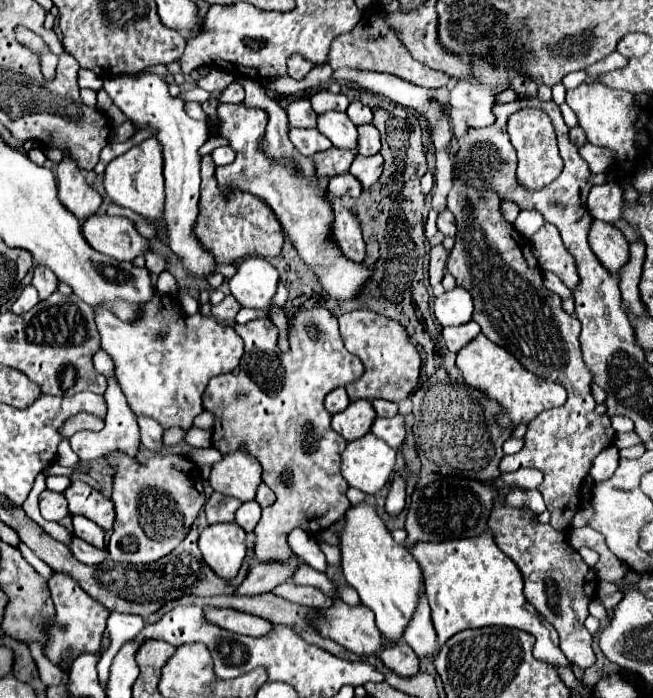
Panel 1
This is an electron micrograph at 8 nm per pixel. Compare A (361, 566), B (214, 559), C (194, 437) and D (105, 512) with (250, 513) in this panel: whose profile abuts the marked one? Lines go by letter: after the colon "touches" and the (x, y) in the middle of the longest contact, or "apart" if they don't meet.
A: apart
B: touches (240, 526)
C: apart
D: apart

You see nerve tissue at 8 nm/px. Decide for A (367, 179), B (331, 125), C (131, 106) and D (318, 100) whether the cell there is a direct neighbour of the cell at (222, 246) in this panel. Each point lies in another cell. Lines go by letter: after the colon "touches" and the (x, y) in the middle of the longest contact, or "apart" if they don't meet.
A: apart
B: apart
C: touches (198, 215)
D: apart

